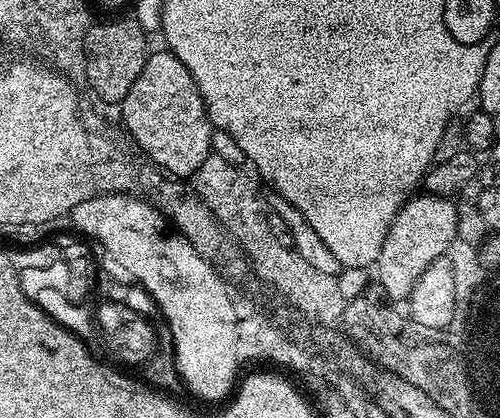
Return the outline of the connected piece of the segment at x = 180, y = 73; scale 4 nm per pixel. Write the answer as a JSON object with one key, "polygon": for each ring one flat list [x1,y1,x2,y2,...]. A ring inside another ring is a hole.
{"polygon":[[160,49,148,53,141,75,127,98,126,116,131,130,164,166,177,174,192,172,203,161,207,151,208,131,203,106,200,105,199,97,196,97,191,78,179,62,167,57]]}

